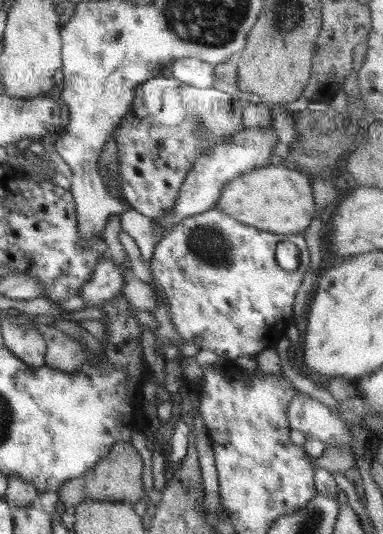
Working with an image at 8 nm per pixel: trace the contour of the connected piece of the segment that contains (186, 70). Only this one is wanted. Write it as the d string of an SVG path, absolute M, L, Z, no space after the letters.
M200 58L176 59L172 63L172 76L198 88L214 86L214 69L216 65L200 60Z

